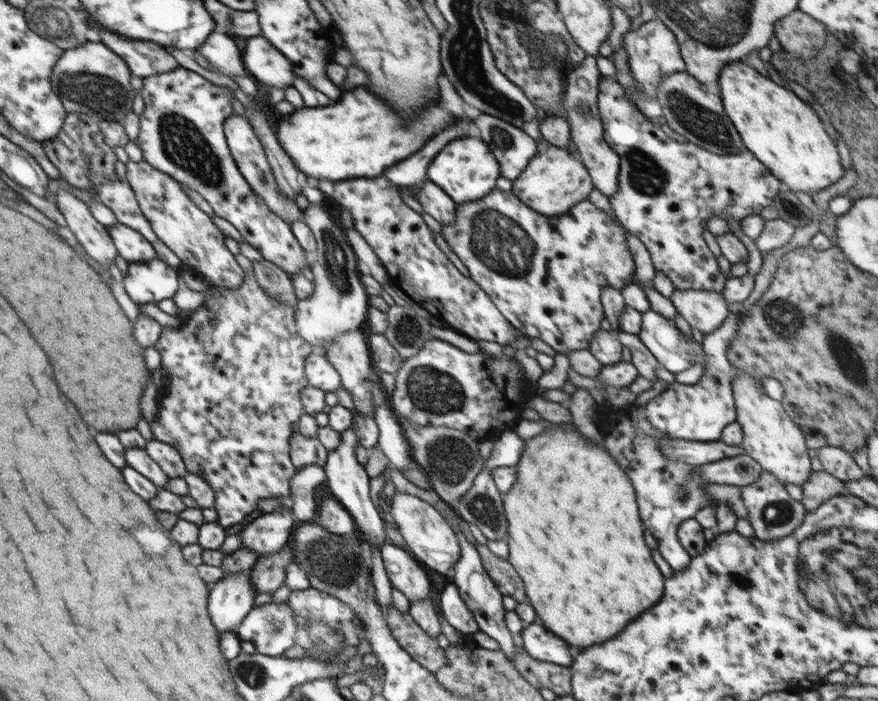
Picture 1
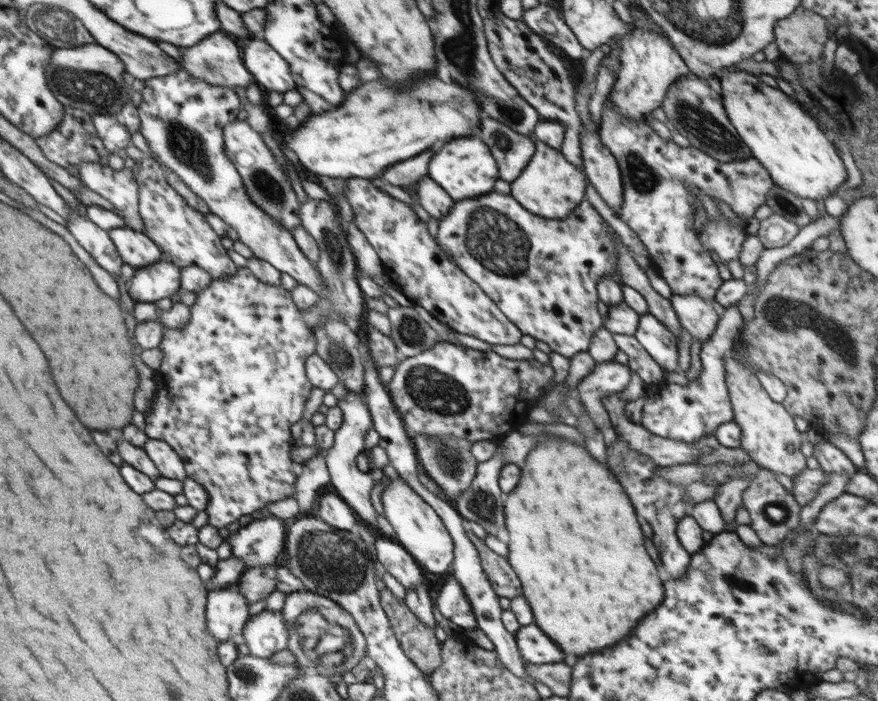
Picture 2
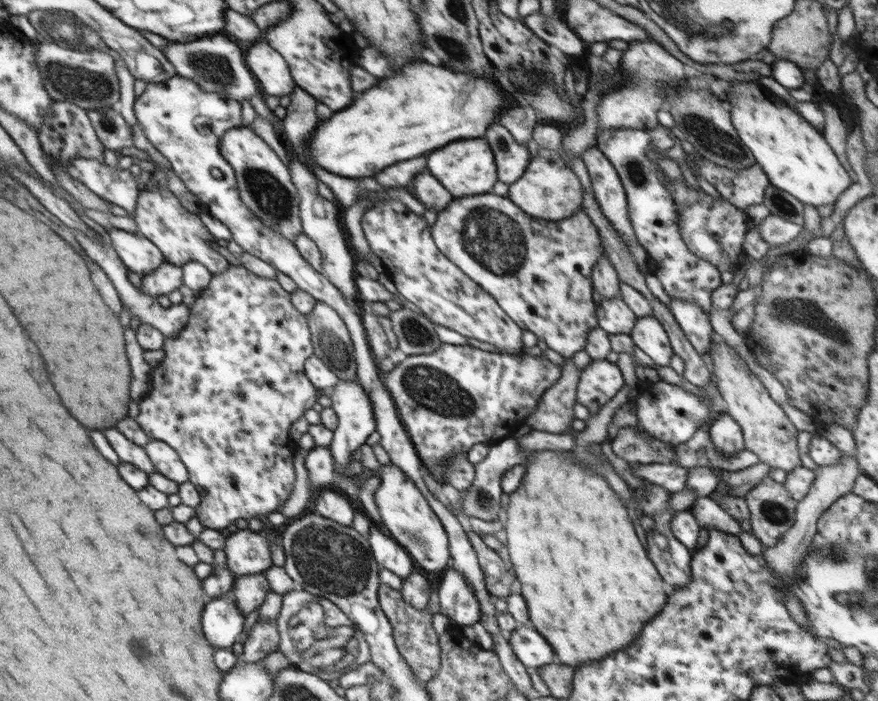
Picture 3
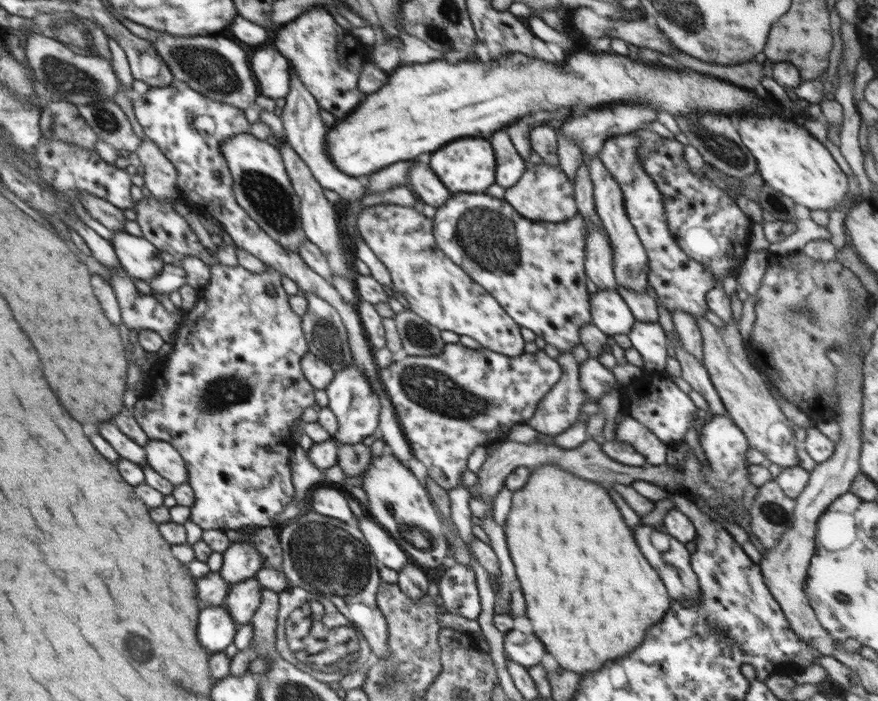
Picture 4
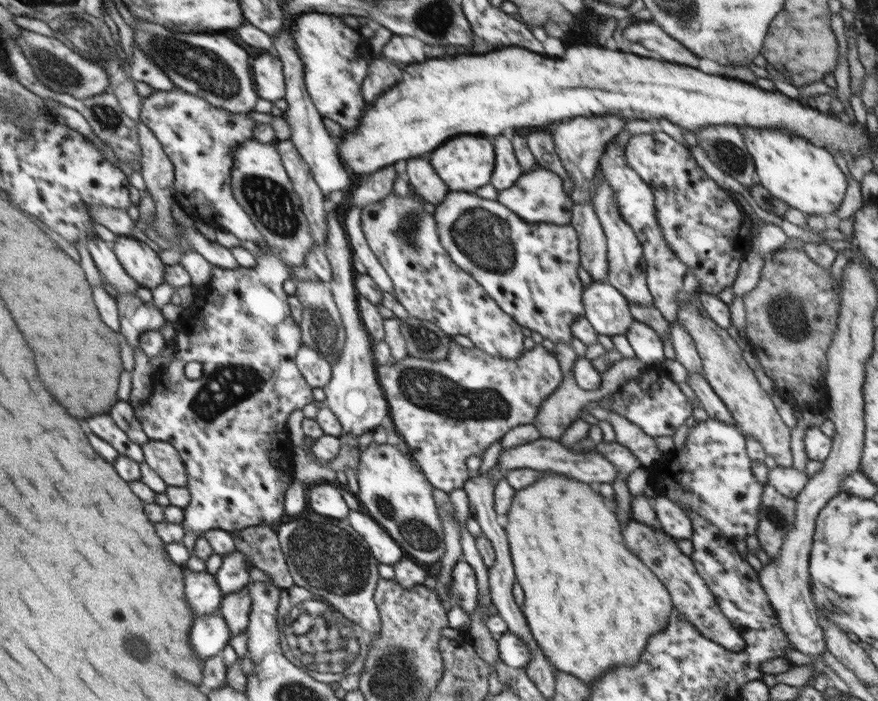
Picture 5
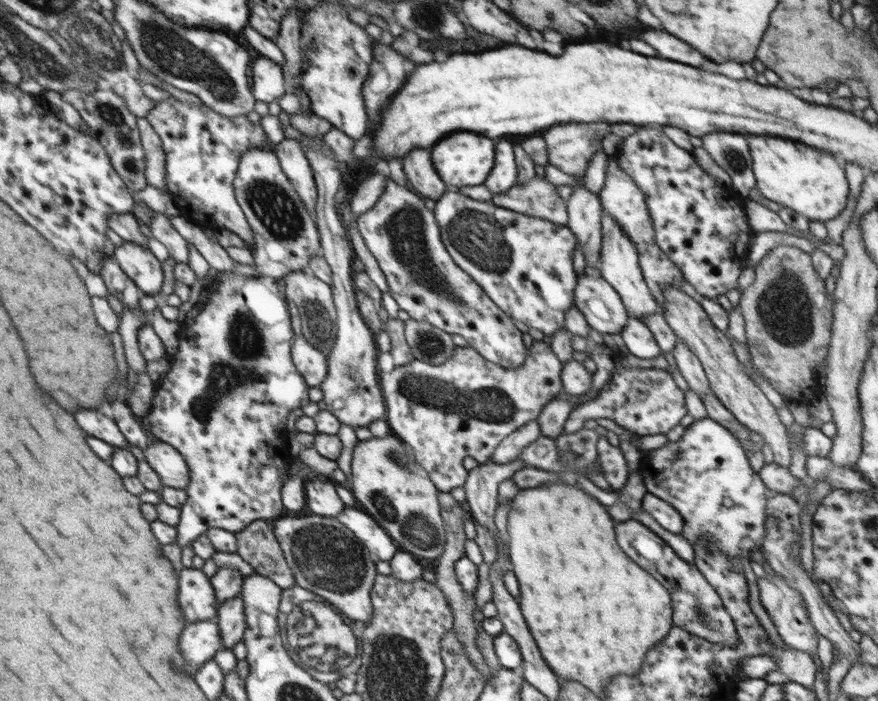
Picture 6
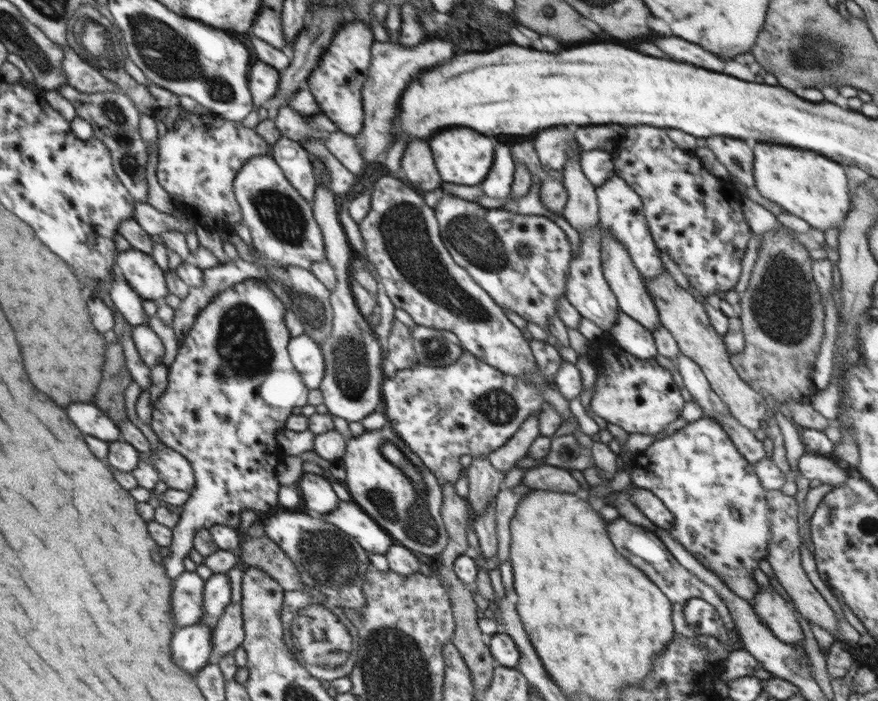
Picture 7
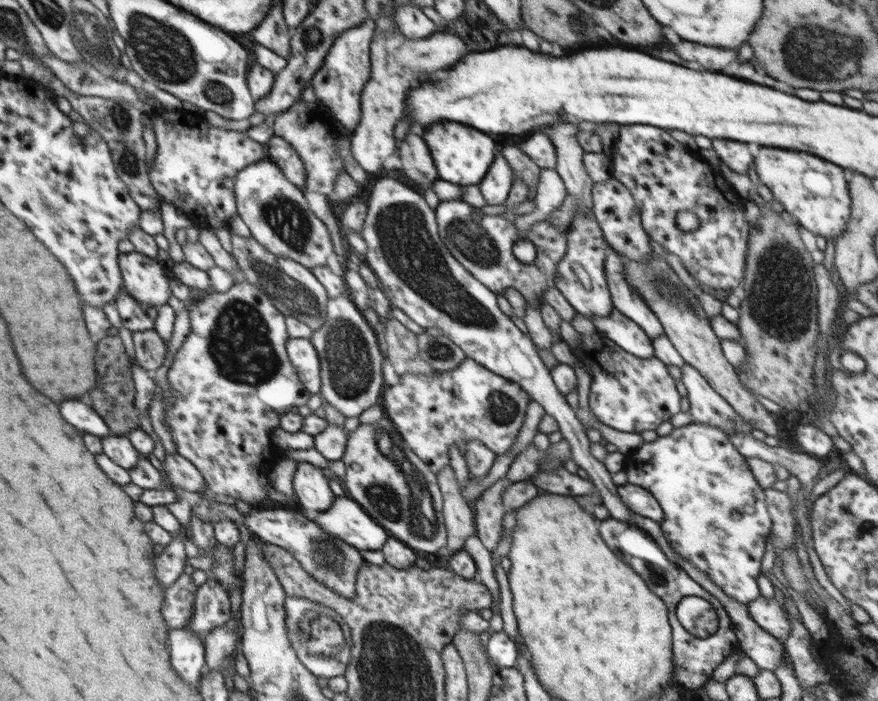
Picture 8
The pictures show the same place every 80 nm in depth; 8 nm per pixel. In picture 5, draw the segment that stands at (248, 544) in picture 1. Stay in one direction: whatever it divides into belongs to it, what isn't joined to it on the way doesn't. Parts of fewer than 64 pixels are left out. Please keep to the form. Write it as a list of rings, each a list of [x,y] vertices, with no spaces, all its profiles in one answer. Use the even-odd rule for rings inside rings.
[[[236,550],[223,555],[223,563],[216,572],[217,585],[224,596],[231,592],[239,591],[251,582],[251,576],[247,568],[251,567],[249,558]]]

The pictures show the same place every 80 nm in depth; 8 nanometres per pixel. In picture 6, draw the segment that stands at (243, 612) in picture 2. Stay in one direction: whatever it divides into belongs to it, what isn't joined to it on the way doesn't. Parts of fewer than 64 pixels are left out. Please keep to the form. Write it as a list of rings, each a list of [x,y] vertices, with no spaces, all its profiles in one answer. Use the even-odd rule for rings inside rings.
[[[216,619],[186,624],[180,636],[180,650],[194,670],[212,660],[222,650],[222,636]]]

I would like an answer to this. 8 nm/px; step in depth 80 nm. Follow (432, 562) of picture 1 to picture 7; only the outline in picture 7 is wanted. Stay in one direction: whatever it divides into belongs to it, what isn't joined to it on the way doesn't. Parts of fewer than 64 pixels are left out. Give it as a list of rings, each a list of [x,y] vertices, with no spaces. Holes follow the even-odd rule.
[[[386,421],[381,429],[367,430],[348,440],[341,461],[346,471],[342,484],[352,501],[386,530],[394,542],[426,556],[436,556],[444,550],[447,530],[441,515],[442,486],[399,437],[390,421]]]

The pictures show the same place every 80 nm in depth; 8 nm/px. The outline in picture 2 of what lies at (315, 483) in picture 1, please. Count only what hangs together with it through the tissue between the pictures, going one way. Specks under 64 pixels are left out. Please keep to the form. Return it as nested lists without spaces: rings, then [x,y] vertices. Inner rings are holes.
[[[324,451],[319,452],[308,462],[300,464],[297,469],[298,475],[294,483],[294,493],[301,510],[301,516],[309,516],[315,512],[318,500],[317,492],[330,482]]]

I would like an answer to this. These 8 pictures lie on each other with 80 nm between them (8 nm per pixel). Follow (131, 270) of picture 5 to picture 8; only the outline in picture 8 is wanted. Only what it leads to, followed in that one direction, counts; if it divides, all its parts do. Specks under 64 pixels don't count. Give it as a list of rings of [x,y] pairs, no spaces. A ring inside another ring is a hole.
[[[132,251],[121,253],[123,287],[144,307],[166,304],[172,296],[170,280],[156,258]]]

